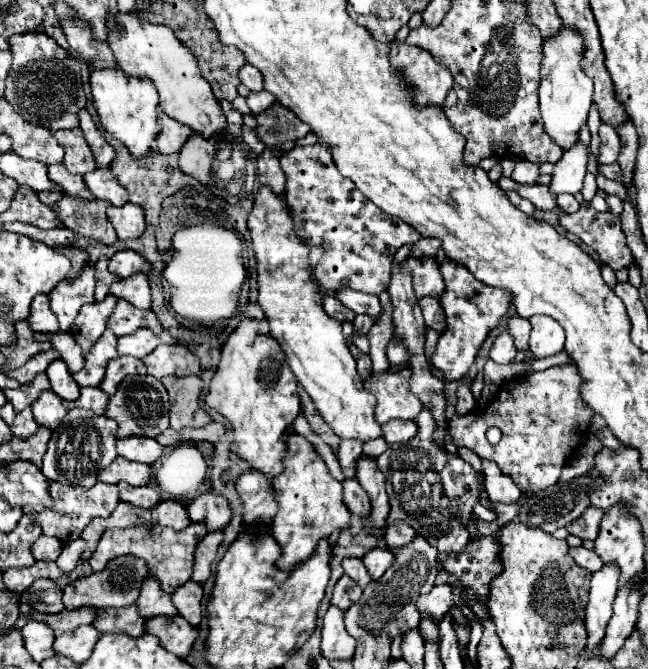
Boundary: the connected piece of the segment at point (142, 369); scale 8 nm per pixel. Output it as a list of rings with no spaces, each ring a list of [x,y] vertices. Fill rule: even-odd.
[[[118,356],[116,360],[112,360],[112,364],[108,364],[106,368],[106,376],[100,384],[100,388],[112,396],[118,388],[118,384],[126,378],[126,376],[136,376],[136,374],[146,374],[146,366],[142,360],[132,358],[132,356]]]

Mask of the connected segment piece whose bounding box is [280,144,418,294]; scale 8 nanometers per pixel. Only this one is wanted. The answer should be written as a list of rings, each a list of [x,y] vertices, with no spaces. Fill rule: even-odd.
[[[324,144],[296,146],[284,152],[280,166],[286,174],[286,202],[292,206],[296,234],[314,244],[324,244],[326,254],[316,266],[316,280],[326,290],[360,290],[382,294],[390,284],[390,268],[400,246],[418,240],[418,232],[396,216],[380,212],[366,196],[360,196],[352,180],[344,178]]]

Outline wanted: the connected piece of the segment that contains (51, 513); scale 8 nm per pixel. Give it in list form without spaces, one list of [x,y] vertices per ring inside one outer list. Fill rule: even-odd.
[[[58,482],[50,484],[50,494],[54,498],[54,506],[52,508],[44,508],[44,510],[32,510],[30,516],[42,526],[42,532],[48,536],[58,536],[64,544],[80,538],[80,532],[84,530],[84,526],[100,516],[100,518],[108,518],[114,508],[118,506],[120,498],[118,498],[118,486],[116,484],[104,484],[104,482],[96,482],[92,488],[82,488],[82,486],[64,486]]]

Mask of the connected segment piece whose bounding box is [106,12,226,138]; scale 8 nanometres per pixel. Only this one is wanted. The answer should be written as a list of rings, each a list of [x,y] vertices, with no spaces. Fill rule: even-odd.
[[[118,12],[116,16],[108,16],[108,44],[116,56],[118,66],[132,76],[152,78],[162,110],[178,120],[180,124],[188,124],[194,132],[210,138],[216,132],[222,132],[226,126],[224,112],[220,102],[212,94],[210,84],[200,76],[200,68],[196,56],[174,36],[166,26],[150,24],[144,18],[138,18],[136,12]]]

